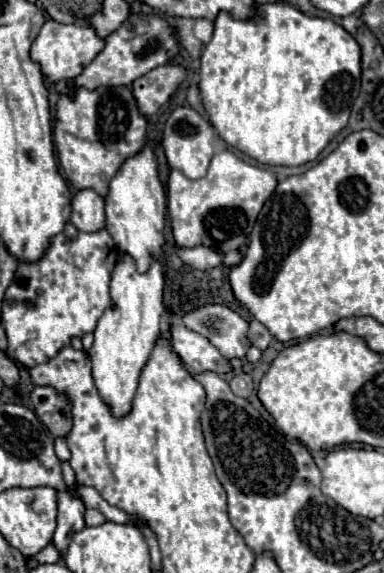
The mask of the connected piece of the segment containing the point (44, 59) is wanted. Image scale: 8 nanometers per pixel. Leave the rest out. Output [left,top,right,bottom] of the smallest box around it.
[31,20,105,82]

